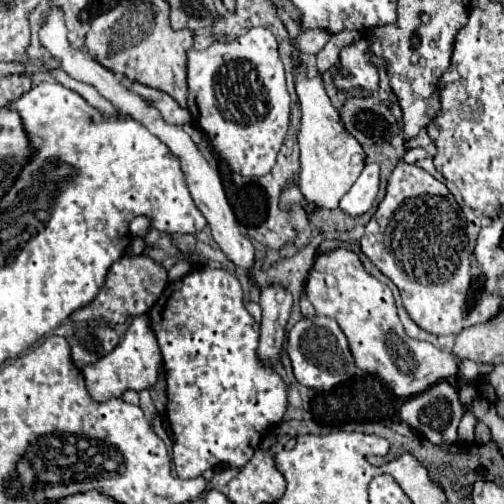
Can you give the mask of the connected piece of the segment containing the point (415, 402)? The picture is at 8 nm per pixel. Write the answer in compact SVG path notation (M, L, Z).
M440 381L436 385L432 385L430 389L426 389L424 393L418 393L410 399L404 401L404 405L400 407L400 417L412 427L416 429L420 435L424 435L430 443L436 445L444 445L444 443L456 443L456 429L462 417L462 403L458 399L458 391L450 381Z

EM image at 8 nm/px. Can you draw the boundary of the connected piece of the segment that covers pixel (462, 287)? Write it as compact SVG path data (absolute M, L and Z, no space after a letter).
M400 161L388 179L386 195L364 227L362 251L400 289L402 303L416 325L432 335L458 335L464 327L486 323L496 309L468 313L470 247L466 217L452 193L420 167Z

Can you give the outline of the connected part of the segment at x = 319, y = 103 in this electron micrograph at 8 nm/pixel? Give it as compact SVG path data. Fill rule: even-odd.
M292 57L294 61L294 85L300 99L302 109L302 127L298 133L300 147L300 193L306 203L314 205L308 213L314 215L320 209L335 209L342 195L354 185L358 175L364 169L364 151L360 143L346 131L340 123L338 111L332 107L322 81L310 81L306 75L306 63L300 57Z

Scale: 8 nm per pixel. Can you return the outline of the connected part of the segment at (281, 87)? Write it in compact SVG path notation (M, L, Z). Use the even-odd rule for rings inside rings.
M254 27L230 43L212 43L208 49L188 51L188 111L196 125L208 135L212 149L228 167L244 177L262 177L270 173L284 143L290 125L290 95L286 89L284 65L278 55L278 43L270 29Z

